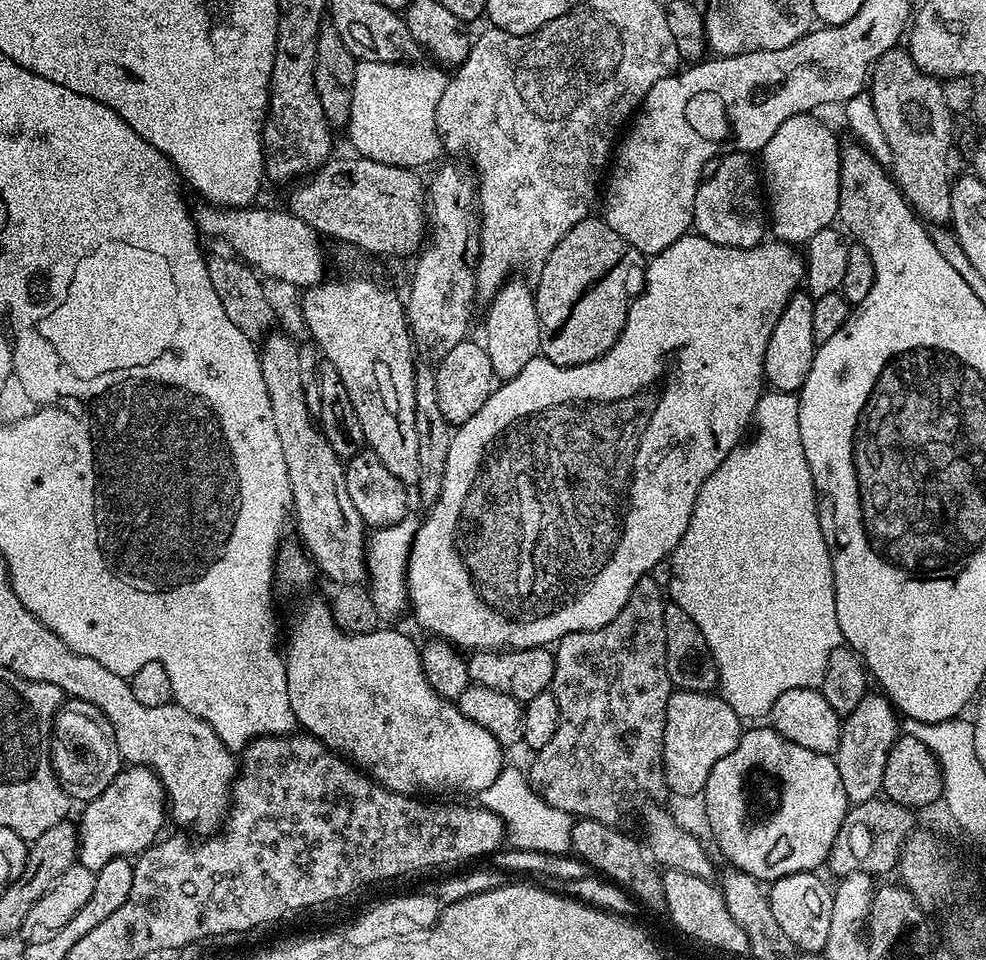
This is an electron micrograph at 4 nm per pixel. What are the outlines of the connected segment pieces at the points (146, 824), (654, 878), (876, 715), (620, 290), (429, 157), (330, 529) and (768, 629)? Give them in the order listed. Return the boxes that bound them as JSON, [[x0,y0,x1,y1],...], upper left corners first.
[[78,767,166,873],[571,819,664,912],[834,694,898,805],[543,262,628,368],[346,61,450,169],[258,330,368,586],[666,390,842,722]]

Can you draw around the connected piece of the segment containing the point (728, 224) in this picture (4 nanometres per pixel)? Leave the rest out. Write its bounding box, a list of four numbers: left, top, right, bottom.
[692,152,766,248]

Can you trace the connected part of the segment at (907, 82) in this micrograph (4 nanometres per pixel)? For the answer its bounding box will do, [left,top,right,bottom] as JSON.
[870,47,952,226]

